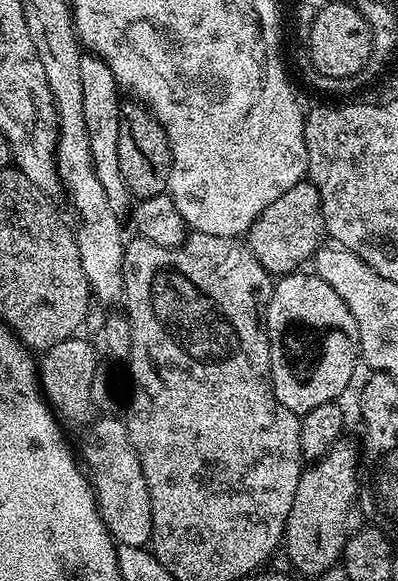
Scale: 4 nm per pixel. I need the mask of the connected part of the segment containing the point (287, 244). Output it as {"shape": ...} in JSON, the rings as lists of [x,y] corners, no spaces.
{"shape":[[[301,181],[298,185],[286,189],[286,193],[278,197],[278,201],[262,209],[260,216],[248,226],[246,232],[248,250],[254,253],[254,257],[273,277],[303,268],[300,266],[315,256],[325,239],[322,197],[318,195],[318,189],[311,181]]]}

